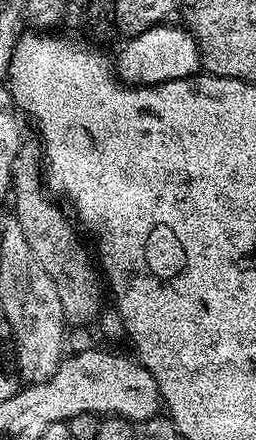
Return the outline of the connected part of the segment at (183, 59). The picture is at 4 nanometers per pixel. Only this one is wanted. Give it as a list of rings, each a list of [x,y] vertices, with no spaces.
[[[160,24],[145,32],[126,39],[119,59],[114,59],[115,73],[120,82],[133,86],[156,86],[162,82],[172,82],[182,78],[194,78],[200,73],[201,59],[199,45],[190,29],[172,24]]]

